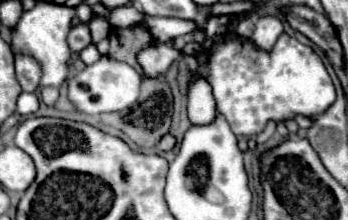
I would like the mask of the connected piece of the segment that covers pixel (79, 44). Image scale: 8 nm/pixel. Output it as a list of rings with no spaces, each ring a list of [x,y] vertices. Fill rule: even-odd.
[[[79,23],[77,27],[73,27],[69,31],[69,37],[67,37],[67,43],[71,47],[73,53],[79,53],[81,49],[85,49],[89,43],[91,43],[91,33],[89,33],[89,27]]]

